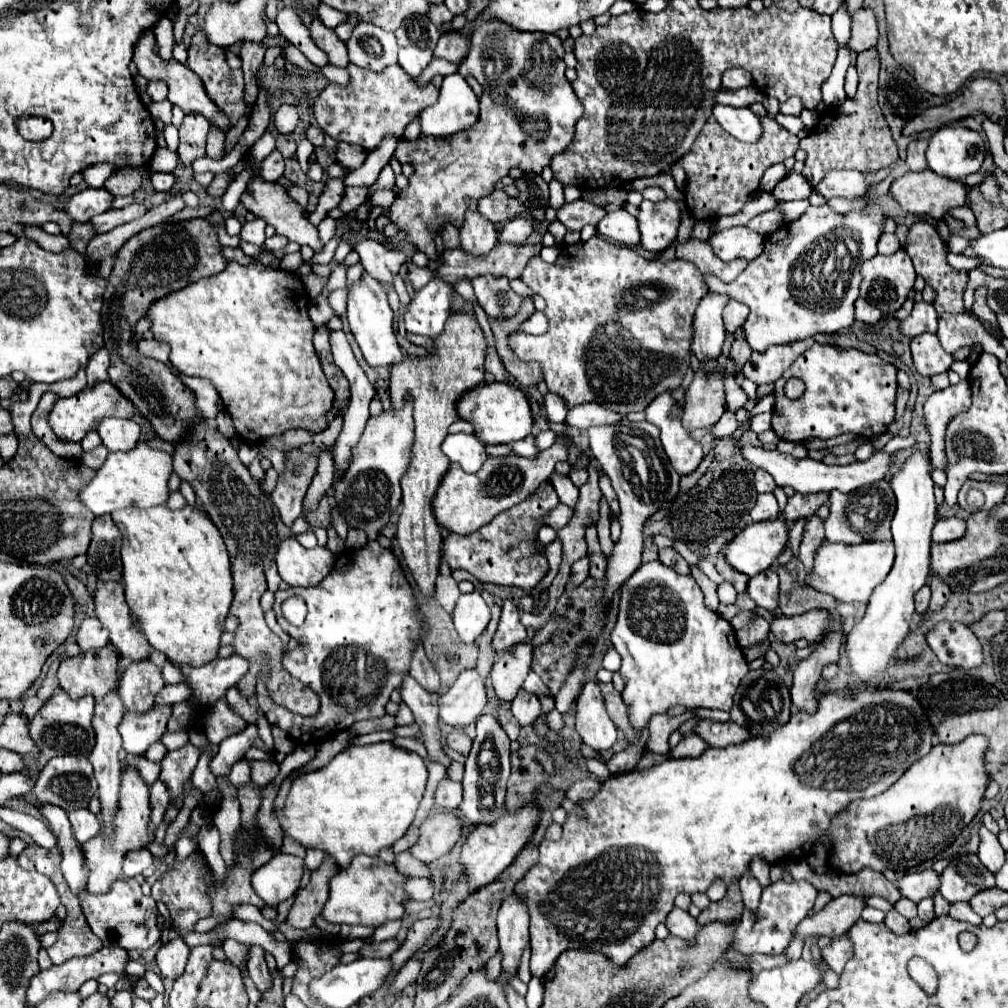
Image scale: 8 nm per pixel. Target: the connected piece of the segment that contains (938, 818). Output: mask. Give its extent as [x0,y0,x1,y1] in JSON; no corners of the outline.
[827,735,989,875]

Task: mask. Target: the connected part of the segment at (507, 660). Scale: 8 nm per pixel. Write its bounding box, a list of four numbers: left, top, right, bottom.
[491,643,533,701]

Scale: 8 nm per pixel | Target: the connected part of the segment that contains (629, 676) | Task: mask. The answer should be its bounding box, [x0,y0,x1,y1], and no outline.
[611,561,749,729]

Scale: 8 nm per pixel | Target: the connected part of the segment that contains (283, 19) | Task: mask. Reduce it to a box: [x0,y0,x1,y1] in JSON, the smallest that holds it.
[277,7,327,65]

